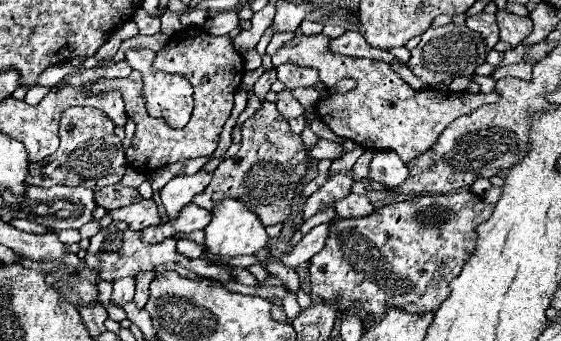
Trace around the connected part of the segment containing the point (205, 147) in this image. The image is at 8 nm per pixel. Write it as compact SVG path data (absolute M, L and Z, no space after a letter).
M200 28L180 30L178 36L166 44L166 48L157 52L152 69L154 72L178 72L192 82L195 90L194 109L186 128L174 130L166 126L162 120L154 120L146 114L146 106L142 100L142 74L136 70L132 70L128 78L98 80L90 86L94 94L102 90L120 90L124 96L126 113L136 122L136 134L132 138L132 146L126 150L126 160L136 168L148 168L144 172L154 172L178 160L210 156L218 146L222 126L230 118L234 106L234 90L240 86L244 74L244 58L236 52L232 38L212 36Z

